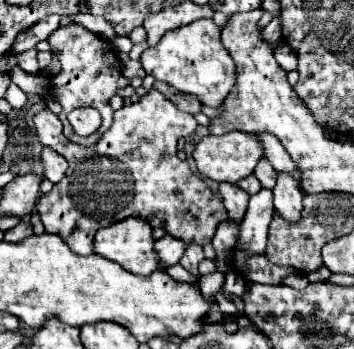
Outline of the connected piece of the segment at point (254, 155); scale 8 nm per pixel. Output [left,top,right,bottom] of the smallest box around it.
[194,132,262,184]

